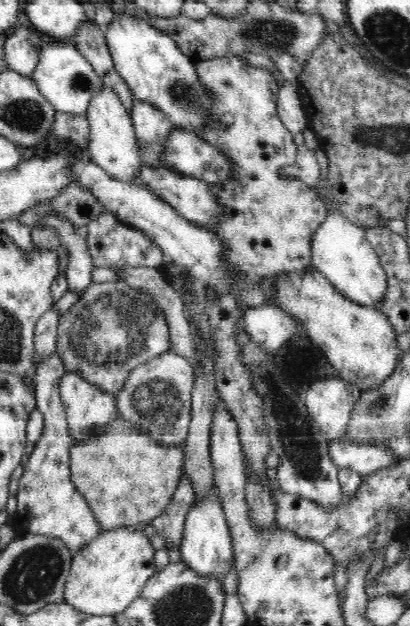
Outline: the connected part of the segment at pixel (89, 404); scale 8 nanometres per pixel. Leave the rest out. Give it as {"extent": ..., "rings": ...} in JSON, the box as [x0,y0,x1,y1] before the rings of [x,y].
{"extent":[57,371,118,440],"rings":[[[66,371],[57,382],[57,391],[60,392],[61,403],[64,404],[64,415],[72,437],[76,440],[94,435],[101,427],[116,421],[118,417],[118,404],[113,394],[92,385],[80,374]]]}

